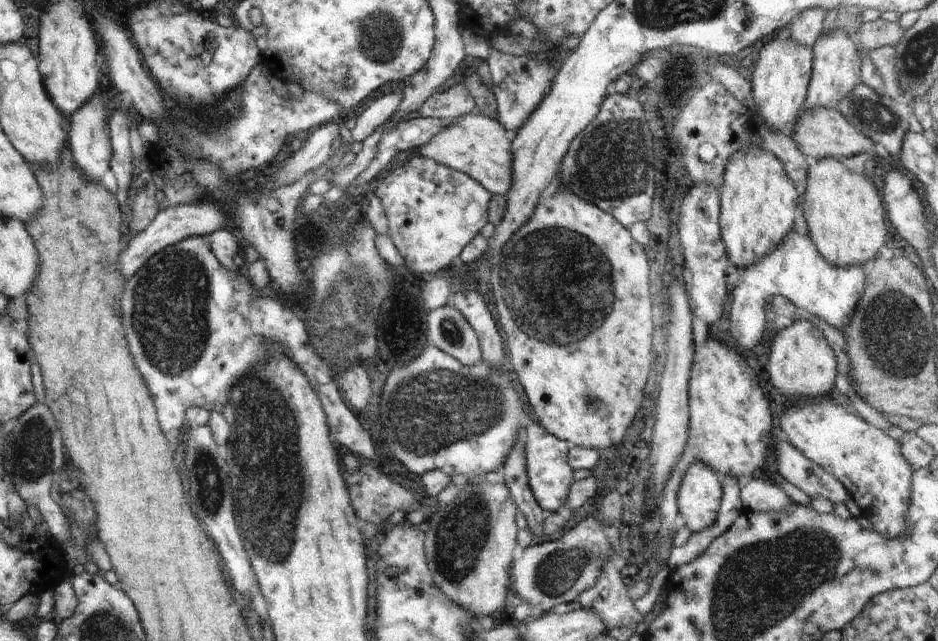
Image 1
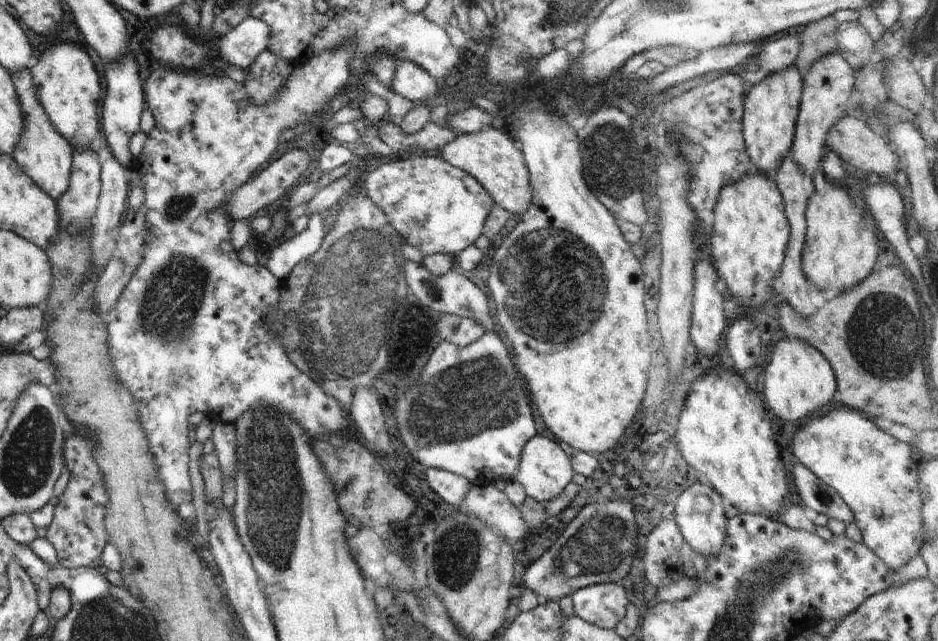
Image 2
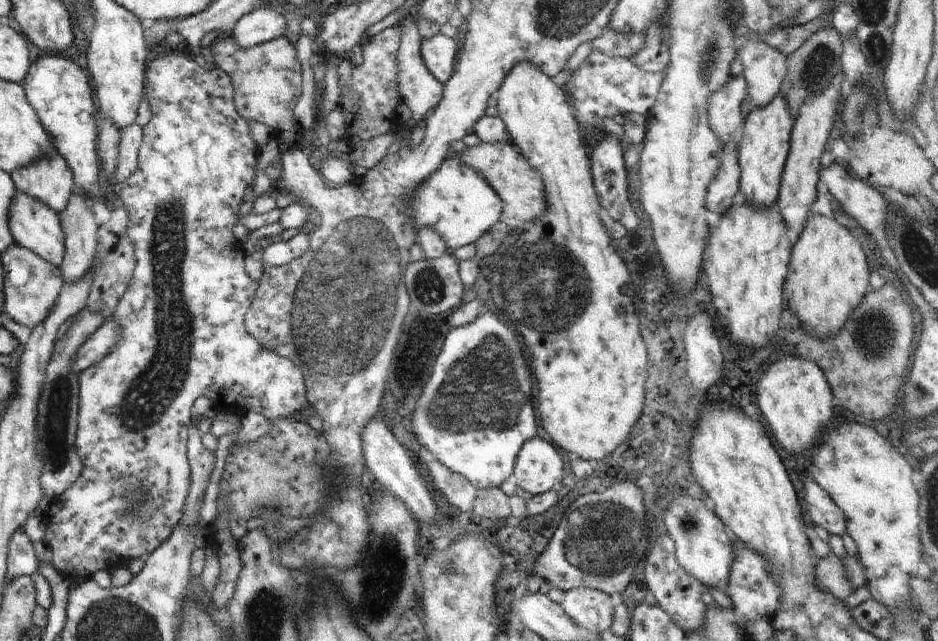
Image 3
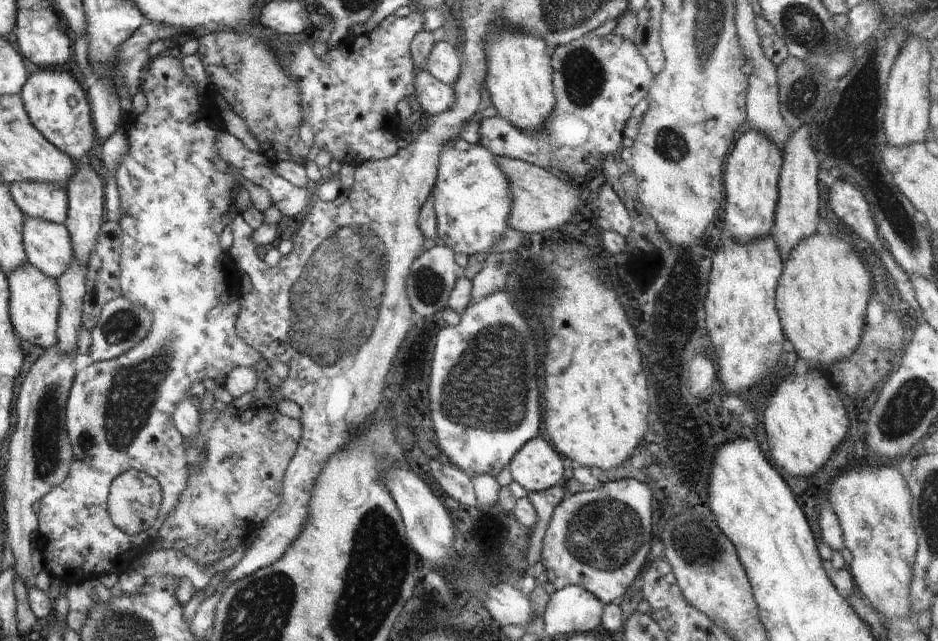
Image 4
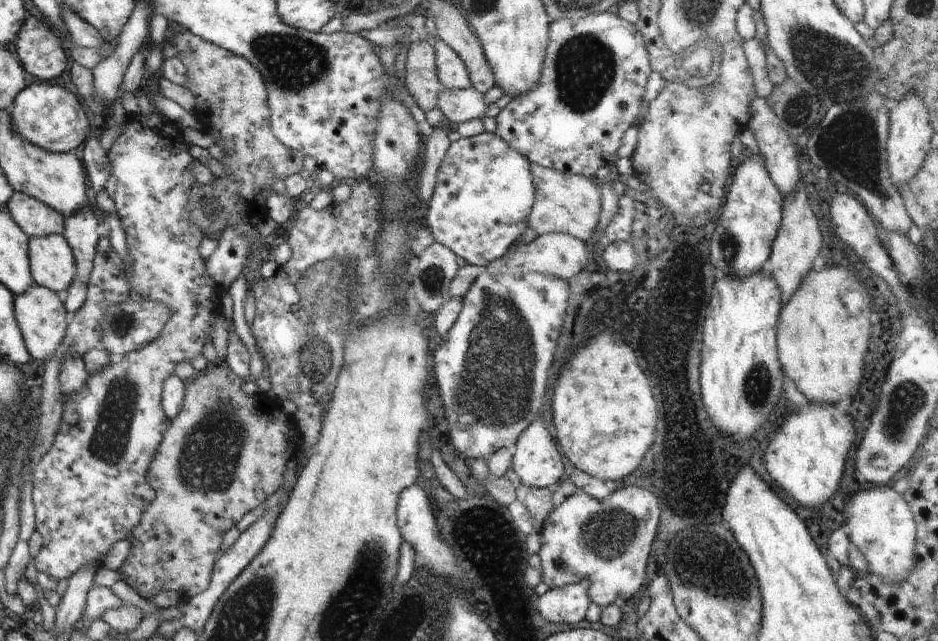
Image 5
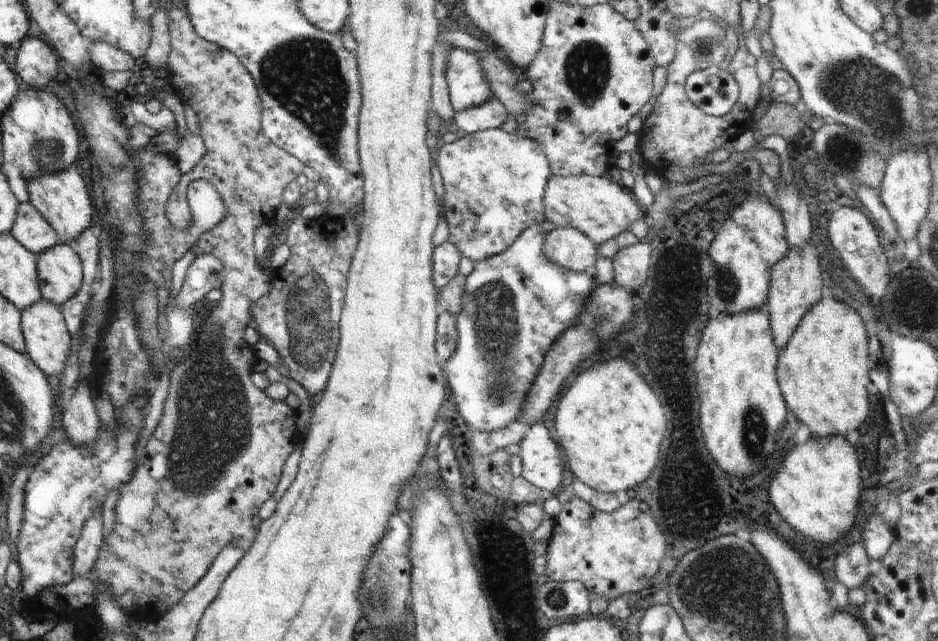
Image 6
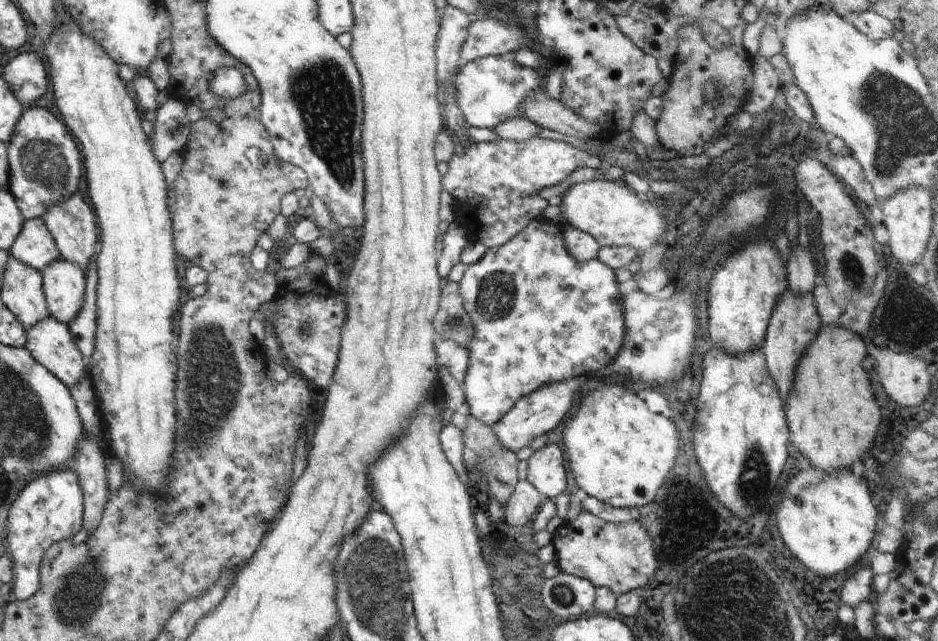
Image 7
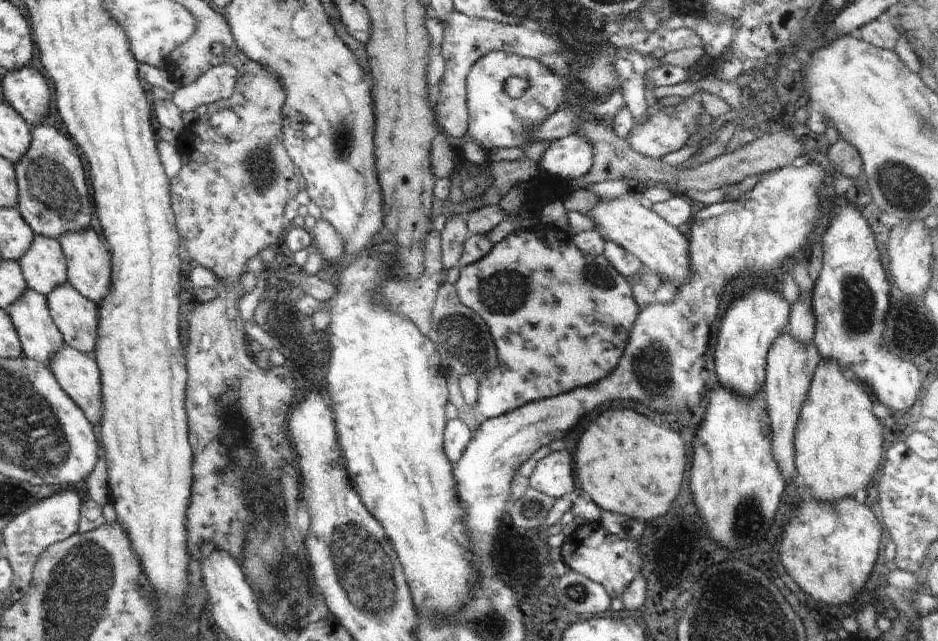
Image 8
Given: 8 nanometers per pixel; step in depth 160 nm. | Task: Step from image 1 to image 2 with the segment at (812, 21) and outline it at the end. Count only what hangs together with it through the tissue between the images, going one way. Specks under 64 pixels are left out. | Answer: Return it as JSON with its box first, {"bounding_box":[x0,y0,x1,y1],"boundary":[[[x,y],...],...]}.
{"bounding_box":[756,33,801,74],"boundary":[[[798,33],[764,44],[760,54],[756,56],[760,60],[760,68],[768,68],[770,74],[794,65],[800,47],[801,36]]]}

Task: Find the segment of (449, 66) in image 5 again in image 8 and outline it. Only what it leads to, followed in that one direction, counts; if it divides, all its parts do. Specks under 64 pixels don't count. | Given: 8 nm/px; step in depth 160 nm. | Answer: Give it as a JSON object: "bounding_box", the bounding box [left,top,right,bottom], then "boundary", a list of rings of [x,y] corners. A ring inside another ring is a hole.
{"bounding_box":[465,51,571,151],"boundary":[[[504,51],[489,52],[479,58],[467,74],[465,85],[467,90],[467,109],[468,126],[466,139],[469,139],[486,151],[491,148],[512,148],[514,146],[522,148],[530,144],[531,132],[544,122],[551,114],[554,114],[559,108],[566,106],[564,95],[566,94],[566,82],[571,82],[567,78],[553,74],[547,67],[540,64],[538,59],[521,57],[520,55],[508,54]],[[510,76],[528,76],[529,86],[523,96],[519,99],[513,99],[504,90],[504,83]]]}

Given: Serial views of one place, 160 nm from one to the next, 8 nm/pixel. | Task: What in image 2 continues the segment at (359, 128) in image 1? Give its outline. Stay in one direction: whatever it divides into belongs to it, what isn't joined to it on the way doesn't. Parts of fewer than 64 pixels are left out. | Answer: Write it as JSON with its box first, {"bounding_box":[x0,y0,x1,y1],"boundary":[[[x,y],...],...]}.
{"bounding_box":[391,61,439,104],"boundary":[[[400,61],[396,63],[391,89],[414,104],[423,104],[428,98],[439,96],[434,80],[410,61]]]}

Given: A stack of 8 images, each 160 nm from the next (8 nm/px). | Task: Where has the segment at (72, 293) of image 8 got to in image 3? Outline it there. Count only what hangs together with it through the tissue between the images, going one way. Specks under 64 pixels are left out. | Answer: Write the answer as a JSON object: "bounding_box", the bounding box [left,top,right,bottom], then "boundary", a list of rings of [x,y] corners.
{"bounding_box":[8,189,65,268],"boundary":[[[16,189],[13,201],[8,209],[8,224],[12,238],[16,243],[35,252],[46,262],[60,268],[65,255],[63,243],[65,236],[59,214],[56,211],[41,203],[41,200],[36,200],[36,198],[30,197],[28,193]]]}

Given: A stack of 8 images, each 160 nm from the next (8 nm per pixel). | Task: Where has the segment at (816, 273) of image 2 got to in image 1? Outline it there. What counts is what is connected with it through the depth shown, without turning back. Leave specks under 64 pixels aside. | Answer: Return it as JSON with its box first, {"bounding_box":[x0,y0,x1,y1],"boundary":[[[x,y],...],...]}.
{"bounding_box":[798,156,887,267],"boundary":[[[827,156],[809,166],[798,218],[808,229],[814,246],[830,264],[839,267],[870,264],[887,243],[885,204],[882,193],[864,171],[856,173],[842,162],[844,159]]]}

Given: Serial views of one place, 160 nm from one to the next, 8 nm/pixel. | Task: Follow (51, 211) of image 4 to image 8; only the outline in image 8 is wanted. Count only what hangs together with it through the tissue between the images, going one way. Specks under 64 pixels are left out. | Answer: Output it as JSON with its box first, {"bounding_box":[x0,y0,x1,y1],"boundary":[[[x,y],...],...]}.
{"bounding_box":[17,234,68,297],"boundary":[[[35,234],[17,263],[27,286],[45,297],[55,286],[68,282],[67,262],[56,239]]]}

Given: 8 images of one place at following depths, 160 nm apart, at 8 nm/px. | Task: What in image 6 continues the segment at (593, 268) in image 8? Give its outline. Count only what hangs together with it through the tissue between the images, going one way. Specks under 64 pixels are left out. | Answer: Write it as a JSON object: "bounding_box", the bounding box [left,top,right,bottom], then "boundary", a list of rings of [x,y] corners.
{"bounding_box":[445,225,596,434],"boundary":[[[538,225],[524,230],[504,252],[475,262],[473,272],[466,277],[463,306],[455,322],[457,345],[446,361],[445,380],[456,410],[460,412],[462,427],[475,429],[478,434],[500,431],[519,420],[548,348],[574,324],[584,300],[596,288],[591,272],[574,273],[544,258],[542,243],[547,234]]]}

